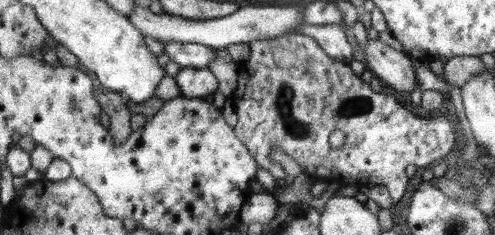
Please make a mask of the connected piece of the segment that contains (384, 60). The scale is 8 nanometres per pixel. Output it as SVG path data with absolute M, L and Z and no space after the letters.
M368 39L364 49L366 70L396 90L411 92L419 86L410 59L380 39Z

